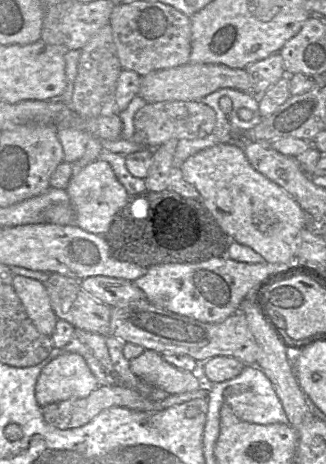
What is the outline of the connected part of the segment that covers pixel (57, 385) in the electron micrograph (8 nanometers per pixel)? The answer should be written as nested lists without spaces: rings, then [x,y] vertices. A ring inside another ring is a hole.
[[[65,353],[50,361],[41,371],[35,398],[44,407],[48,404],[85,398],[99,387],[85,359],[77,353]]]

